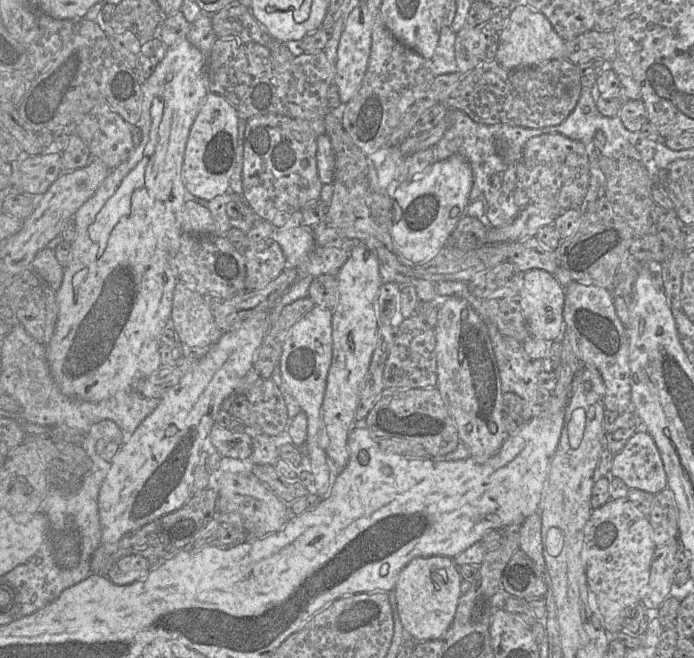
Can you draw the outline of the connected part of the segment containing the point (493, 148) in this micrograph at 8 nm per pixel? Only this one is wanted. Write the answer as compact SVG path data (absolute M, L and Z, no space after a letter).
M447 108L446 117L448 128L443 137L433 147L435 161L445 160L452 155L459 154L468 162L473 175L473 185L470 191L470 201L481 198L487 183L487 176L502 174L509 166L517 167L520 162L523 147L532 137L542 135L537 131L525 139L518 139L519 135L509 126L501 124L485 125L472 120L466 113L454 108Z

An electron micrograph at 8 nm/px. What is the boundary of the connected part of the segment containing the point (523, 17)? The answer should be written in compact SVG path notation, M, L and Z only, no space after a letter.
M515 4L509 19L499 32L495 61L505 69L542 64L554 59L566 59L565 41L556 33L549 20L530 6Z

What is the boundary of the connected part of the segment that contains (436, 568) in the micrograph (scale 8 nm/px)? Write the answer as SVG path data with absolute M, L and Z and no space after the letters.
M445 556L417 557L411 560L397 577L394 591L400 621L406 636L416 642L440 639L454 620L460 590L459 567Z

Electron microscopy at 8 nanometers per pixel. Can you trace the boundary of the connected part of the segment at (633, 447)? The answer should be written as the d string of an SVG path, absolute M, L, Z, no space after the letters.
M646 430L634 433L624 448L614 455L610 476L621 479L629 488L640 489L653 495L667 487L667 476L660 453Z

